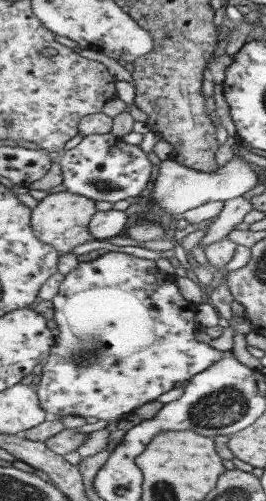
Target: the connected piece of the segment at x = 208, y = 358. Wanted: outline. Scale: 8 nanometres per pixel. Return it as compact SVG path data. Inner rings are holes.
M109 251L101 255L101 257L97 257L94 261L79 263L77 269L73 269L73 271L65 275L63 281L61 281L59 291L53 297L52 302L54 318L51 325L56 329L57 335L55 335L55 345L51 347L49 357L45 357L45 361L43 361L42 373L36 390L37 396L39 396L39 404L45 410L47 420L55 420L57 415L77 415L77 417L85 418L97 417L101 421L107 421L108 424L113 423L113 421L125 420L127 416L133 414L135 409L139 409L141 405L155 401L163 393L171 391L175 387L175 383L188 381L193 375L205 371L209 365L221 361L221 357L225 357L227 354L226 351L220 351L209 346L209 344L195 339L195 331L199 329L199 325L195 321L197 305L181 296L181 292L179 292L179 288L174 282L174 277L159 272L156 261L139 259L139 257L123 252Z

